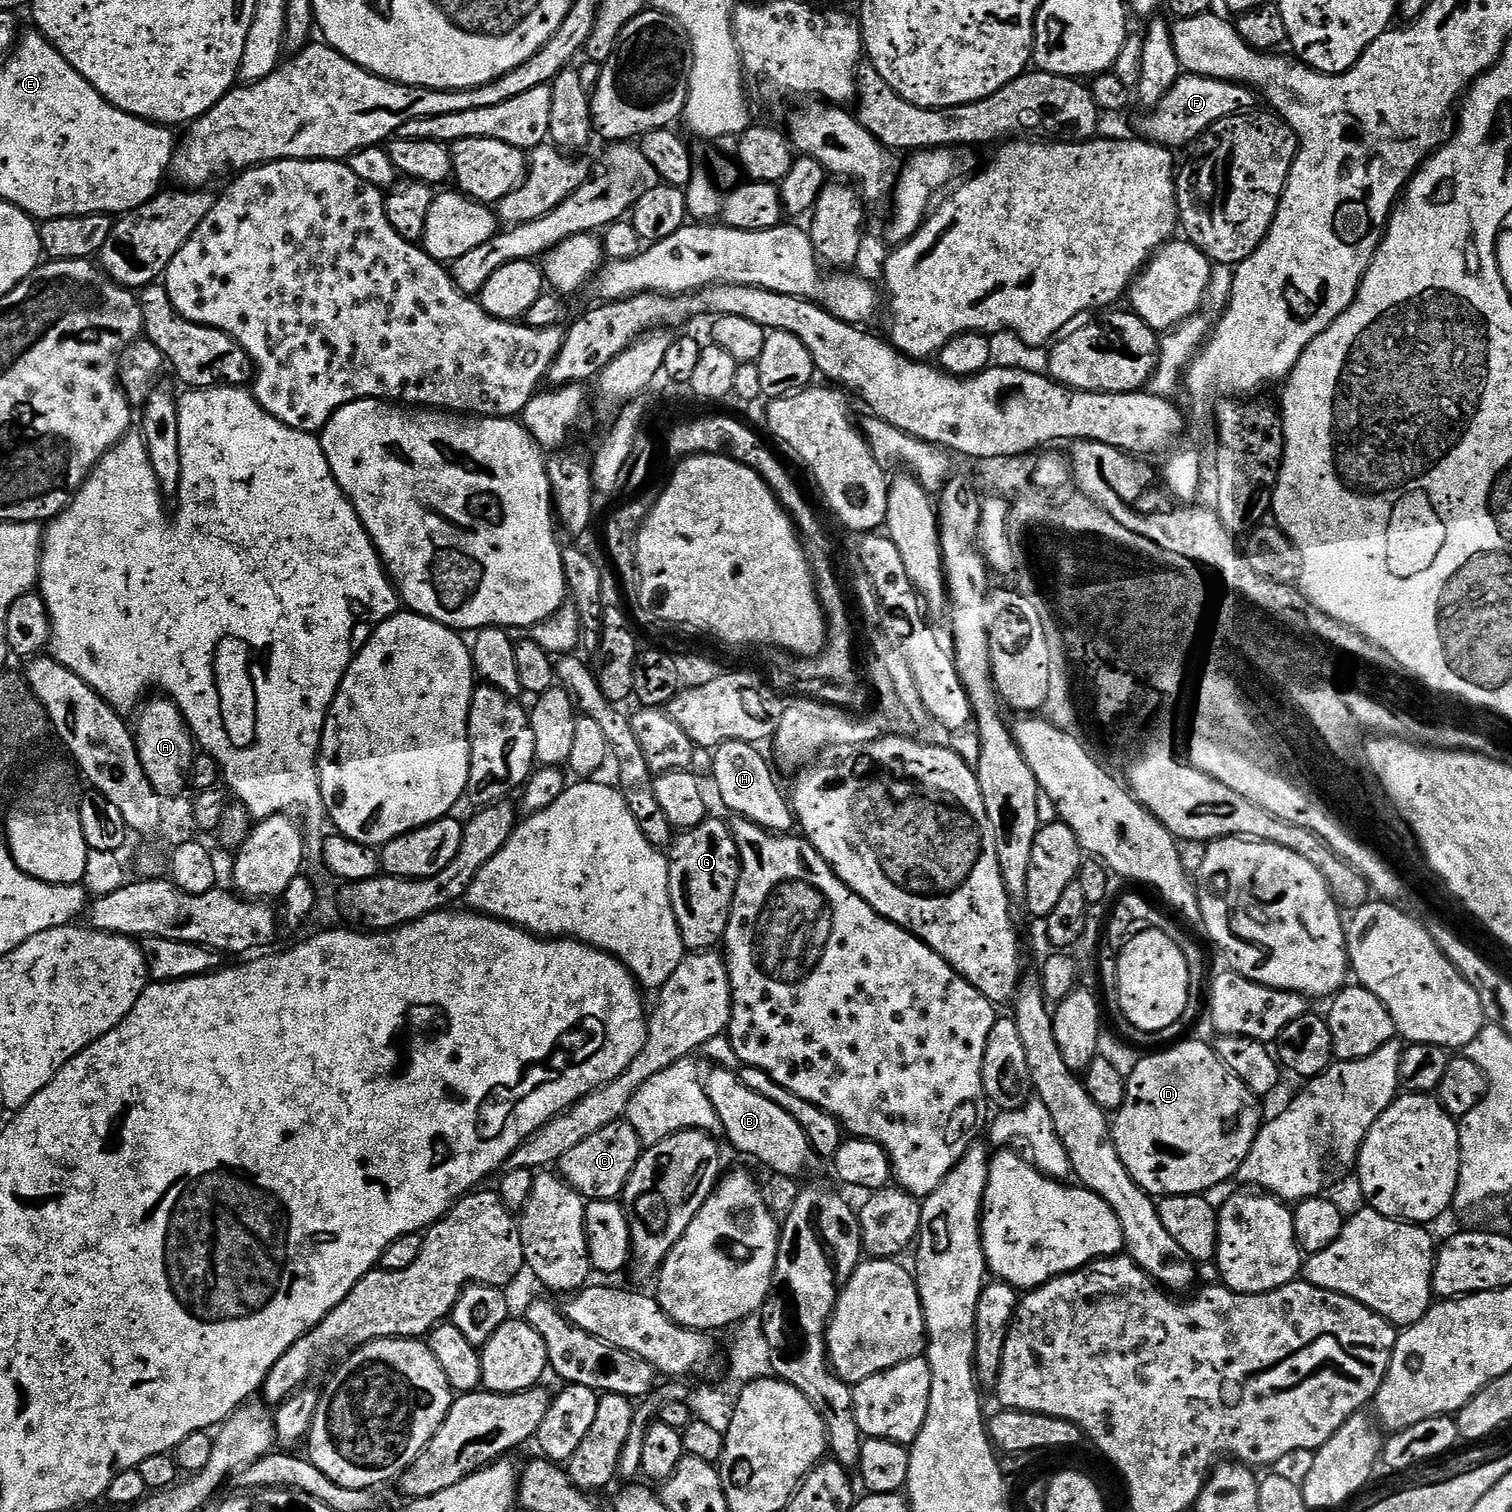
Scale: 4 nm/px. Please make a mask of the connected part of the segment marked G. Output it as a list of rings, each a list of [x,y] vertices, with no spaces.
[[[709,818],[696,828],[681,831],[670,848],[670,902],[674,906],[674,918],[682,934],[682,942],[688,950],[712,950],[723,941],[724,931],[732,913],[734,894],[740,877],[740,855],[732,837],[731,827],[720,820]]]

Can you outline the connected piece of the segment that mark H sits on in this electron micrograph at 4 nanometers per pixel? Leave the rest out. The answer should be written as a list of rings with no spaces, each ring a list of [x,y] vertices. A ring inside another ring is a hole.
[[[746,742],[719,744],[712,752],[710,780],[716,783],[716,792],[720,795],[721,802],[730,811],[736,812],[732,814],[766,829],[767,832],[791,833],[794,828],[794,813],[789,797],[780,793],[780,788],[776,785],[777,773],[769,757],[764,757],[760,751],[757,745]]]

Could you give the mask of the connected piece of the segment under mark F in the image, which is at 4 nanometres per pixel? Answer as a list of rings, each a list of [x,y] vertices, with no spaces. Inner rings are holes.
[[[1182,74],[1178,82],[1162,98],[1162,102],[1151,109],[1152,112],[1140,128],[1151,143],[1162,144],[1169,150],[1195,145],[1208,129],[1219,120],[1239,116],[1257,107],[1258,96],[1246,84],[1236,84],[1233,80],[1215,80],[1209,76]]]

